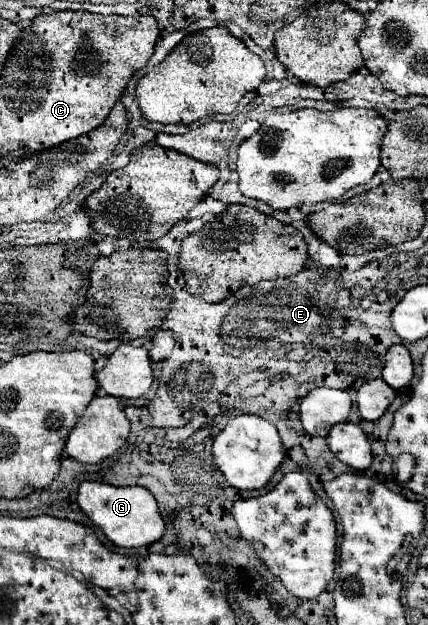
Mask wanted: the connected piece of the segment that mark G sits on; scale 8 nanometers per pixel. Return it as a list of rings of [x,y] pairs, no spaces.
[[[83,481],[79,487],[77,503],[81,511],[103,529],[107,539],[117,547],[143,547],[159,541],[165,533],[165,521],[159,513],[153,493],[145,487],[115,487],[97,481]]]

